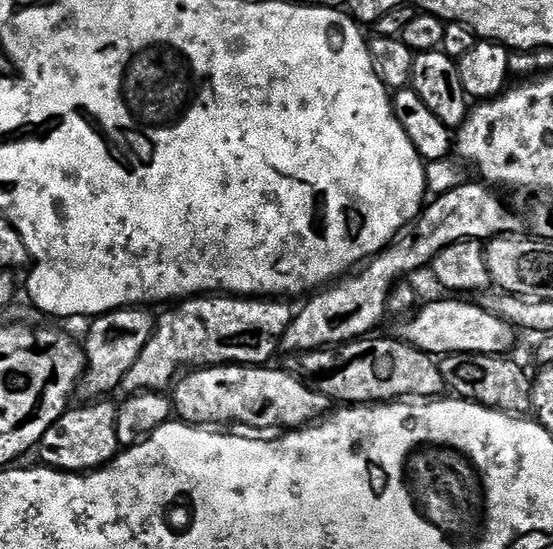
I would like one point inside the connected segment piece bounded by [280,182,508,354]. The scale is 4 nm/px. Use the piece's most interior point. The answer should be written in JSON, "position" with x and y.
{"position":[350,308]}

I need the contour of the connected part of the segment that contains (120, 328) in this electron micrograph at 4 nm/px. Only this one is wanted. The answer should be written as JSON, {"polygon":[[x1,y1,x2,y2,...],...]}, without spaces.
{"polygon":[[144,306,119,308,95,317,88,328,88,337,83,337,84,377,80,380,79,391,85,392,88,398,104,398,115,388,119,389,124,383,130,366,134,366,138,354,150,342,152,331,156,329,157,317,151,316,149,309]]}

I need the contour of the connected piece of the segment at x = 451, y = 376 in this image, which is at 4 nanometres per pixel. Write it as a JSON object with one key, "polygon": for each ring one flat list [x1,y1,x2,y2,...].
{"polygon":[[459,352,443,357,439,361,445,389,461,400,472,400,487,408,497,408,499,412,509,414,528,414,533,411,533,377,516,360,508,360,507,355,487,356]]}

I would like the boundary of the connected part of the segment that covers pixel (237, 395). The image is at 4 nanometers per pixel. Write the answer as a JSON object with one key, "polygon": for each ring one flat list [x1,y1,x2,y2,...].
{"polygon":[[216,364,212,368,189,370,175,381,170,392,170,399,175,415,183,423,197,426,232,426,228,424,245,424,245,429,280,428,276,430,295,430,303,428,330,412,330,401,321,392,315,392,306,386,297,376,291,376,283,367,253,366,250,364]]}

